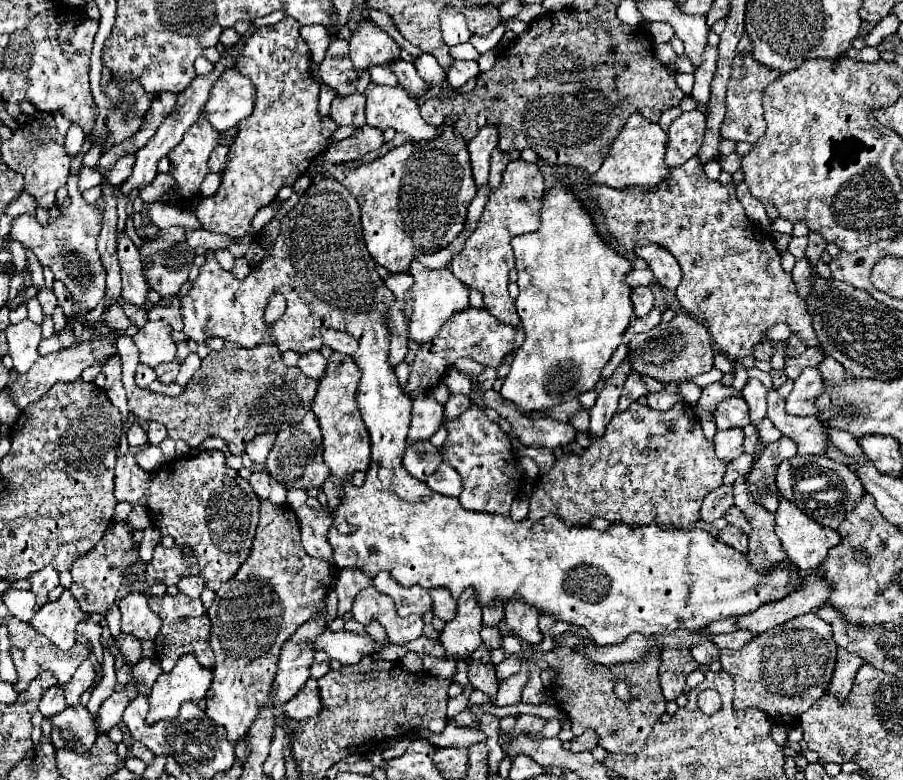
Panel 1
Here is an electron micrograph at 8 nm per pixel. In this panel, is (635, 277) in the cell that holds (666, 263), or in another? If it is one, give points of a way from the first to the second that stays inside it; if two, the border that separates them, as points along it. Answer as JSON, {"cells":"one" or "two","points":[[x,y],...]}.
{"cells":"two","points":[[636,259],[641,258],[643,259],[643,261],[646,261],[649,264],[651,271],[653,271],[654,273],[655,280]]}

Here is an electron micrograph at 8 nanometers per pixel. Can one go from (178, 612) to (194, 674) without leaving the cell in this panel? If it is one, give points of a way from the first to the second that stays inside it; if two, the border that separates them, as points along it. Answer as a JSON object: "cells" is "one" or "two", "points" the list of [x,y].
{"cells":"two","points":[[163,672],[172,671],[175,663],[181,657],[190,654],[197,658],[201,667],[212,670]]}

